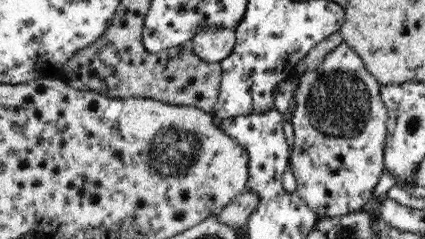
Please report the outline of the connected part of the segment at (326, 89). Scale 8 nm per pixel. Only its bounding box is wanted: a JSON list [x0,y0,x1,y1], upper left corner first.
[288,41,388,219]

